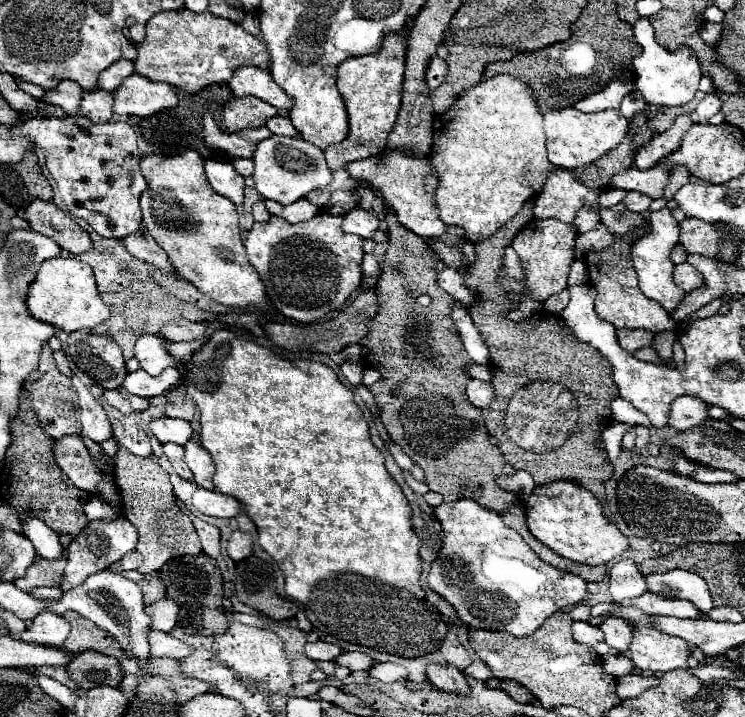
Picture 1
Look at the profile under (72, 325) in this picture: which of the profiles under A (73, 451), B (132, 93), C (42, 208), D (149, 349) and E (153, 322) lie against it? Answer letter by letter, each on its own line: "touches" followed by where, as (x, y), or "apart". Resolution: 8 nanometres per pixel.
A: apart
B: apart
C: touches (70, 254)
D: apart
E: touches (107, 307)

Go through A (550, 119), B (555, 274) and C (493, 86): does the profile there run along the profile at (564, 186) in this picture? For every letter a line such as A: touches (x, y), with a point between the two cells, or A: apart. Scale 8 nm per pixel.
A: touches (565, 168)
B: touches (554, 218)
C: touches (545, 183)

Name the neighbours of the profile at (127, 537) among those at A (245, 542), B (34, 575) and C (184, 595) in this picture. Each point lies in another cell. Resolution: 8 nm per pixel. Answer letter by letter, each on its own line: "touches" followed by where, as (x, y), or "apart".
A: apart
B: touches (64, 567)
C: apart

